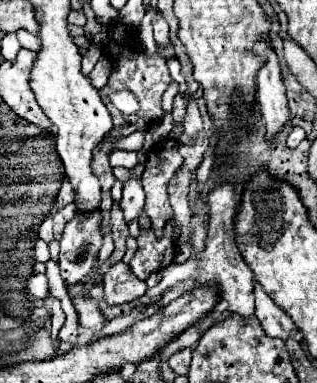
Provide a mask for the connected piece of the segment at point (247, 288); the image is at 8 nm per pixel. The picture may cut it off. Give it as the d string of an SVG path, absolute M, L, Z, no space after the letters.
M223 182L217 184L209 190L207 196L207 204L209 204L209 236L207 236L207 244L205 250L197 256L191 256L191 260L183 262L183 264L169 264L161 274L163 280L153 288L148 288L145 295L153 298L159 296L163 290L167 290L169 286L173 286L179 280L197 280L199 284L217 284L219 294L223 300L229 302L229 312L239 314L239 316L251 316L255 312L255 302L253 302L253 272L247 266L247 262L243 260L237 244L235 244L235 232L233 232L233 218L237 212L237 204L239 204L239 194L235 190L233 182Z

